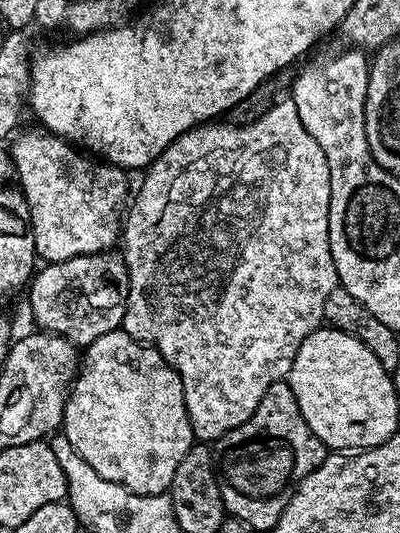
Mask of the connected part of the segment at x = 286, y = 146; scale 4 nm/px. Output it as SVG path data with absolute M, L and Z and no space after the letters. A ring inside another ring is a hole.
M286 98L277 104L271 103L265 111L258 113L253 118L247 119L247 124L218 124L222 122L210 122L205 126L191 128L189 132L185 132L180 137L181 143L190 144L191 152L187 154L186 161L182 164L182 169L177 172L174 169L174 151L173 147L165 148L162 153L154 159L154 163L145 169L146 177L142 180L142 185L138 188L138 193L133 193L132 203L129 205L128 211L124 216L124 227L120 232L120 240L126 249L124 255L126 265L128 266L128 278L130 279L130 290L126 293L126 313L122 319L121 331L126 332L134 340L141 340L144 344L149 344L157 352L163 356L170 365L178 371L178 377L182 383L184 390L184 402L188 410L188 418L190 425L194 431L195 437L202 442L213 442L219 440L225 432L230 432L236 426L240 426L244 422L248 422L248 418L256 410L256 406L260 402L260 398L264 394L264 390L268 390L268 386L272 386L278 380L286 380L290 374L290 367L296 358L296 354L300 350L300 346L304 342L304 338L308 338L316 329L323 327L324 321L324 301L327 300L328 294L332 294L332 290L339 287L338 275L336 274L336 262L332 262L332 250L328 242L328 210L330 209L330 175L328 174L328 162L324 158L324 150L320 150L320 145L316 142L316 138L312 138L312 134L308 134L308 130L304 130L304 122L300 122L300 114L296 114L296 106L293 99Z

